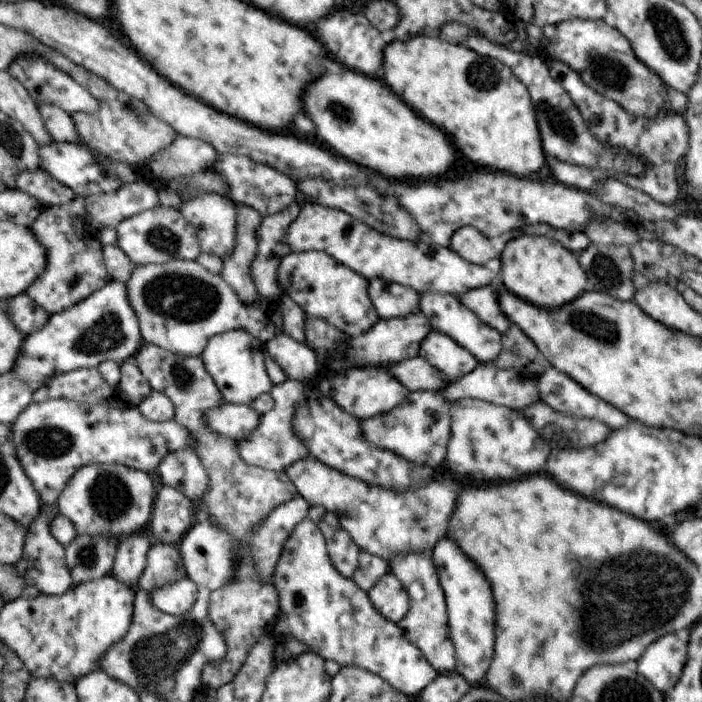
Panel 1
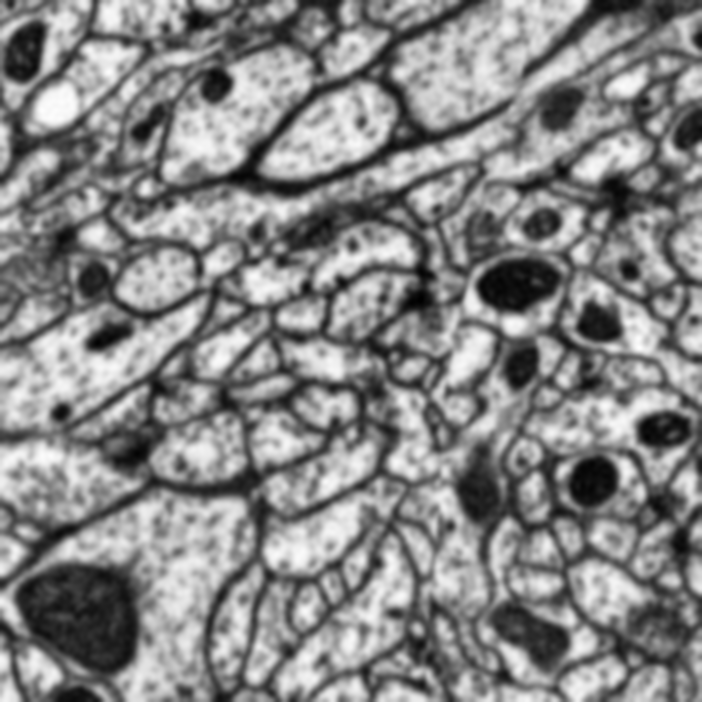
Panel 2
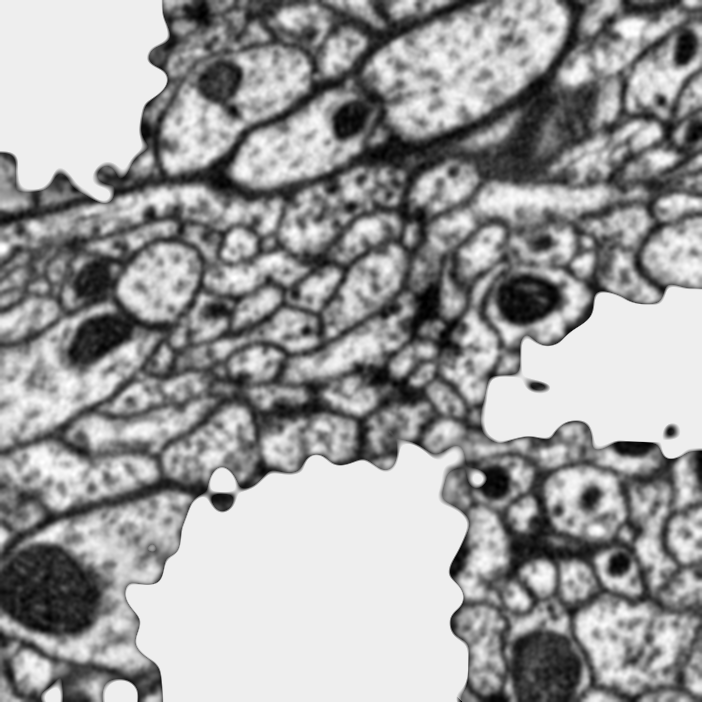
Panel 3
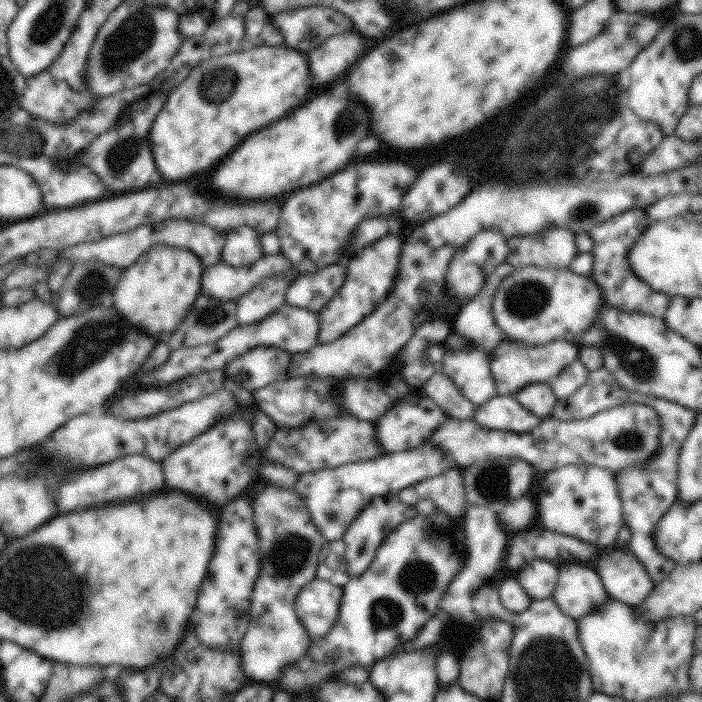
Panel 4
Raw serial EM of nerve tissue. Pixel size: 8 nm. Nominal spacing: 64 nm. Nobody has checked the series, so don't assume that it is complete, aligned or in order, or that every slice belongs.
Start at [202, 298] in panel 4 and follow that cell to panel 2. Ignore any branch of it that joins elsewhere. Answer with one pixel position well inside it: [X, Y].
[224, 311]

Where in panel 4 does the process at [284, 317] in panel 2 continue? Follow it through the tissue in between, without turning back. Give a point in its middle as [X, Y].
[313, 292]

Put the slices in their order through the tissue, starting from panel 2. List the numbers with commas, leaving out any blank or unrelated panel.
2, 1, 3, 4

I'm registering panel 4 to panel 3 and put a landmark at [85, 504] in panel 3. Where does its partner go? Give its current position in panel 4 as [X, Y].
[85, 504]

